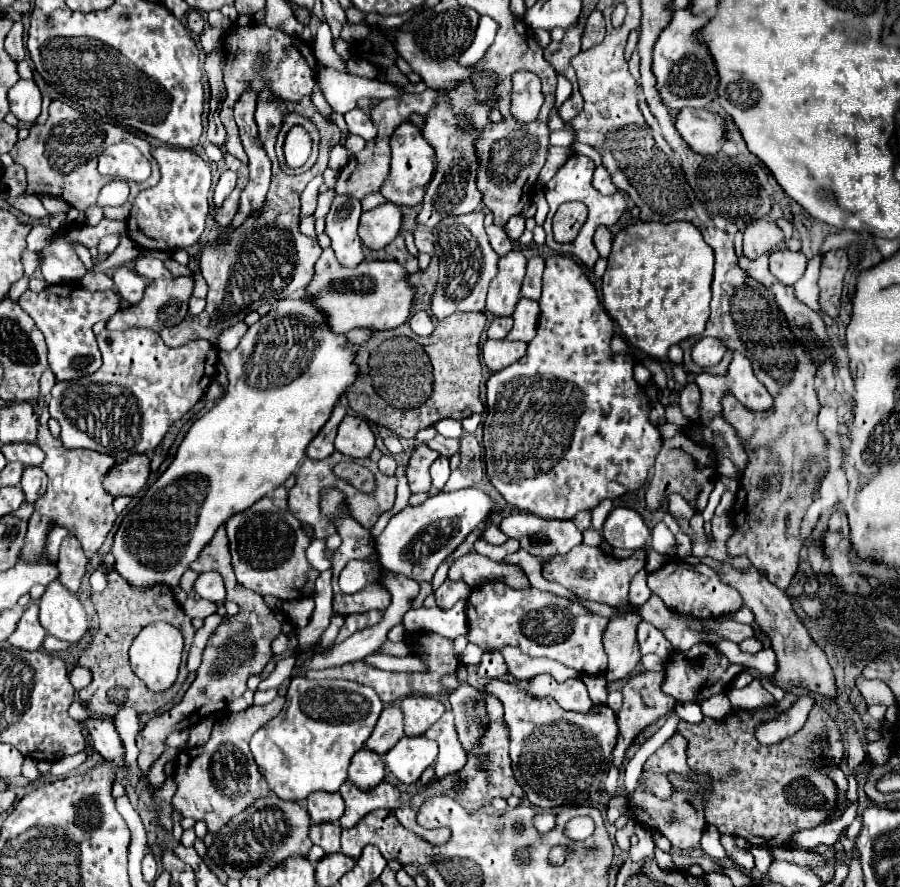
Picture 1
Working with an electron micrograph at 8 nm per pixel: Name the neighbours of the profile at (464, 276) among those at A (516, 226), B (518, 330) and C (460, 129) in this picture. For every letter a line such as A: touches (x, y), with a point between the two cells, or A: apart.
A: apart
B: apart
C: touches (455, 215)

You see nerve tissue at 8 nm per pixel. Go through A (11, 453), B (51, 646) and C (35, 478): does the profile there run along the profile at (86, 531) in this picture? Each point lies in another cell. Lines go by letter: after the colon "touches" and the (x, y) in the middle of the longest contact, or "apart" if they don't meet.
A: touches (42, 451)
B: apart
C: touches (46, 483)

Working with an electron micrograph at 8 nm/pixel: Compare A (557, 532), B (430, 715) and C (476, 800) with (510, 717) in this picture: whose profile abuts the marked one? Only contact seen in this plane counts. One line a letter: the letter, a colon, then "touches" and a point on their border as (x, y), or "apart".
A: apart
B: apart
C: touches (508, 738)

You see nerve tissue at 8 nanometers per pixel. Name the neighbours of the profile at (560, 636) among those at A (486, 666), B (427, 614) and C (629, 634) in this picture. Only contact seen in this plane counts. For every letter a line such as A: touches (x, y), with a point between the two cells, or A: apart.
A: touches (493, 650)
B: touches (467, 617)
C: touches (603, 646)

